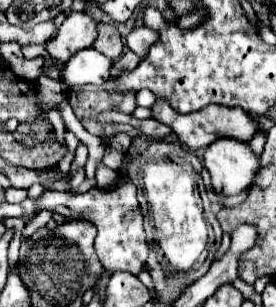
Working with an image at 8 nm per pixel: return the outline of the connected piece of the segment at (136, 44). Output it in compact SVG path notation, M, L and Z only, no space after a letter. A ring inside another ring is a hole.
M134 27L130 31L130 35L126 37L126 43L128 43L129 49L132 49L136 55L140 57L146 57L148 55L148 49L156 43L158 39L158 31L154 29L148 29L148 27Z

